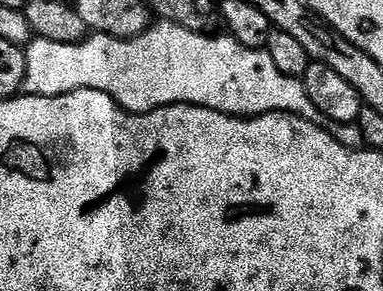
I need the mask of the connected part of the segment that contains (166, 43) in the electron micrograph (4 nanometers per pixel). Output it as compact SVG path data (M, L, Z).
M160 21L149 26L142 34L134 36L133 39L115 39L113 35L99 33L89 34L81 43L59 43L33 38L24 47L24 56L26 57L26 77L22 91L25 95L58 97L66 93L90 89L98 93L106 93L119 107L133 113L156 111L160 107L177 105L208 107L212 111L222 112L223 115L237 117L255 117L266 115L269 111L281 111L287 115L302 117L315 127L326 128L338 142L346 145L346 149L359 151L365 146L359 122L328 121L327 117L310 101L304 88L303 78L295 79L282 73L282 69L274 65L274 60L267 49L262 51L250 49L227 33L199 35L185 27Z

